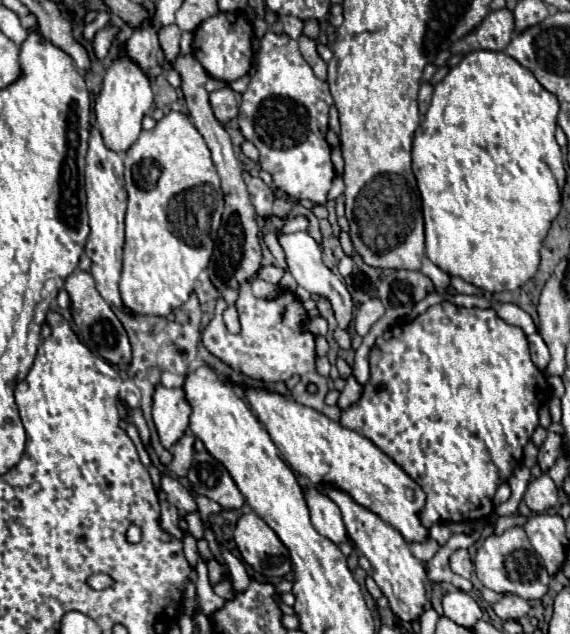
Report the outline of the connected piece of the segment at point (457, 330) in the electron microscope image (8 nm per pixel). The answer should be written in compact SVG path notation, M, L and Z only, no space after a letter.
M442 302L442 304L430 306L424 314L420 314L418 318L406 324L392 326L376 340L370 354L370 380L364 384L362 398L342 412L340 424L378 444L378 448L382 448L386 456L390 456L400 468L406 470L406 474L412 480L416 480L422 486L422 490L426 492L426 506L420 514L420 520L426 528L430 528L436 522L466 522L466 520L480 520L480 518L484 520L494 512L492 498L498 484L506 482L512 476L514 468L522 462L524 446L530 442L532 432L538 428L538 408L542 406L542 394L538 390L540 378L542 378L542 372L530 360L528 338L522 332L522 328L504 322L494 308L464 308L464 306Z

